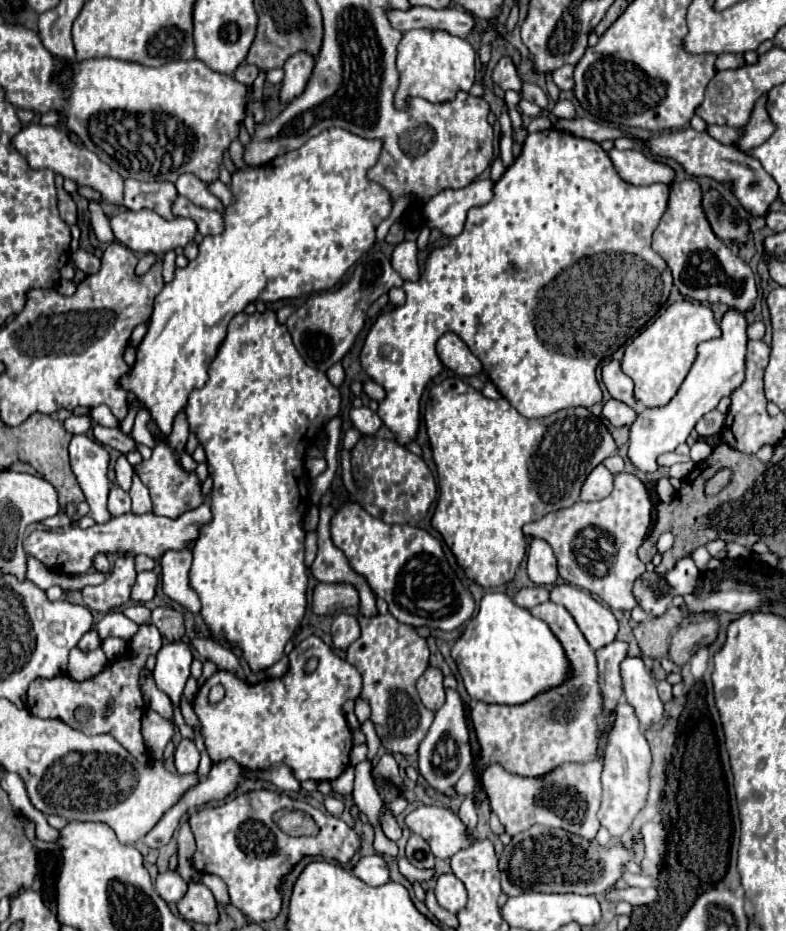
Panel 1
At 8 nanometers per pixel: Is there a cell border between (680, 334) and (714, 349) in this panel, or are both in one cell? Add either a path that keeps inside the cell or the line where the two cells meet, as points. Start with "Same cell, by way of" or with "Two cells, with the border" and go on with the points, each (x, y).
Two cells, with the border (677, 393), (695, 361), (697, 346), (700, 343), (717, 339), (721, 336), (719, 323)

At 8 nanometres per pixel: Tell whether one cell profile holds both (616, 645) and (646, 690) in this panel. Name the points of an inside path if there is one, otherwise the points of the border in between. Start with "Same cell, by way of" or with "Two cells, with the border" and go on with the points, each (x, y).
Two cells, with the border (624, 699), (625, 693), (623, 692), (622, 687), (620, 665), (621, 662), (625, 659), (625, 656), (628, 655)

